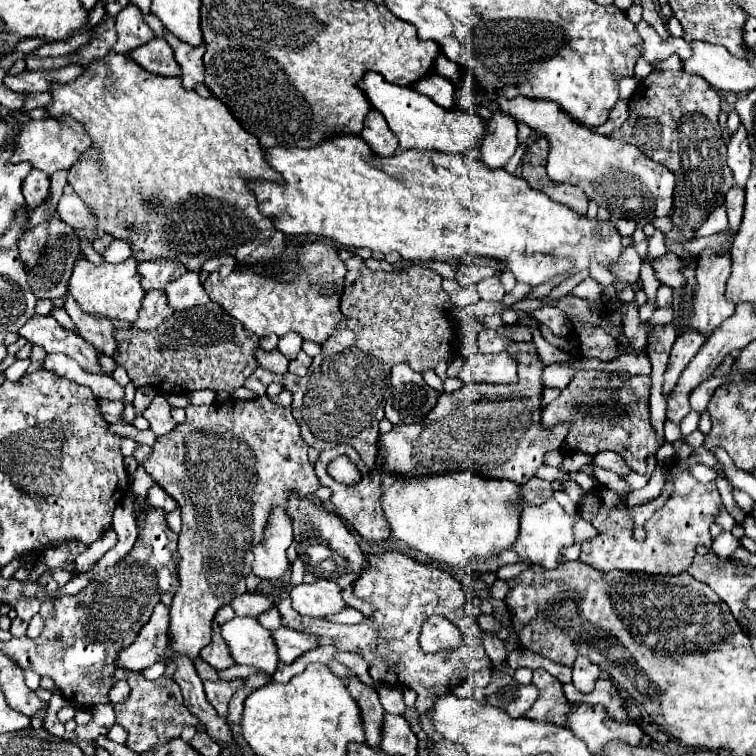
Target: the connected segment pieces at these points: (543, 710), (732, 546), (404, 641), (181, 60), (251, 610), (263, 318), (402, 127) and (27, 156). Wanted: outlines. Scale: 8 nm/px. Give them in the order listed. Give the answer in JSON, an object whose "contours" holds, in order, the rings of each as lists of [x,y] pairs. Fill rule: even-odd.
{"contours":[[[[542,668],[534,670],[532,684],[538,686],[540,696],[534,702],[534,706],[526,712],[526,718],[562,726],[566,720],[566,712],[568,712],[568,700],[562,692],[562,684]]],[[[722,532],[720,536],[716,536],[712,540],[712,550],[722,558],[722,560],[728,560],[734,550],[740,546],[740,540],[732,536],[732,532]]],[[[386,552],[386,554],[372,554],[366,558],[372,564],[372,570],[366,570],[356,580],[358,584],[358,598],[364,602],[370,602],[374,612],[366,616],[360,624],[332,624],[324,618],[304,618],[296,614],[296,610],[290,604],[290,598],[280,600],[278,612],[282,618],[282,624],[292,630],[300,630],[306,634],[316,634],[320,638],[332,638],[336,648],[344,648],[344,652],[360,654],[368,662],[368,672],[374,682],[390,684],[390,686],[406,686],[412,688],[418,694],[418,702],[422,702],[420,714],[424,714],[432,702],[434,696],[428,696],[428,688],[436,684],[444,684],[448,688],[454,688],[474,676],[478,670],[490,666],[490,658],[484,654],[484,648],[480,646],[480,626],[476,620],[472,620],[464,610],[464,590],[462,584],[452,578],[448,572],[434,568],[430,564],[420,564],[412,560],[406,554],[400,552]],[[432,616],[444,616],[448,618],[462,634],[462,646],[456,652],[436,652],[426,654],[418,646],[418,636],[422,622]]],[[[164,30],[164,40],[174,50],[176,62],[182,68],[182,84],[184,84],[184,88],[192,90],[196,84],[202,84],[204,82],[204,64],[202,64],[204,46],[188,46],[186,42],[180,42],[168,30]]],[[[246,592],[242,596],[236,596],[230,606],[234,608],[234,612],[238,616],[260,616],[262,612],[270,610],[274,606],[276,598],[274,596],[266,596],[262,592],[258,594],[252,594],[252,592]]],[[[322,240],[316,242],[302,242],[296,248],[298,252],[298,260],[296,260],[296,272],[298,276],[292,278],[290,282],[280,282],[276,280],[276,274],[272,272],[256,272],[252,266],[238,266],[236,270],[232,270],[224,280],[218,278],[218,272],[212,272],[206,282],[204,288],[210,296],[212,302],[216,302],[218,306],[222,306],[230,316],[234,316],[236,320],[240,320],[240,324],[254,332],[256,336],[264,338],[268,334],[278,334],[284,336],[286,332],[296,332],[300,334],[304,340],[322,344],[334,330],[334,326],[344,318],[340,314],[340,296],[342,296],[342,288],[344,288],[344,276],[346,276],[346,266],[338,256],[338,250]]],[[[368,72],[360,82],[358,82],[360,90],[366,92],[368,102],[372,102],[372,106],[384,114],[390,130],[398,136],[398,144],[400,150],[408,150],[408,148],[432,148],[438,152],[446,152],[446,154],[458,154],[458,152],[466,152],[468,148],[472,148],[482,136],[484,136],[484,122],[478,114],[468,112],[464,108],[442,108],[436,102],[432,102],[428,96],[418,94],[416,90],[408,88],[408,86],[396,86],[386,82],[380,74],[376,72]]],[[[42,118],[42,120],[28,120],[20,124],[20,130],[16,134],[16,138],[12,138],[14,142],[14,154],[12,154],[12,162],[30,162],[34,168],[46,172],[48,176],[52,176],[54,172],[62,170],[62,168],[72,168],[74,162],[80,158],[80,154],[90,146],[90,138],[84,132],[84,128],[80,126],[80,122],[72,120],[72,118]]]]}

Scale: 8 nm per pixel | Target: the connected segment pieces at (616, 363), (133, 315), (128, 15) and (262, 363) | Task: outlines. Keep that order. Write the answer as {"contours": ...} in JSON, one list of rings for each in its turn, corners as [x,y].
{"contours":[[[[626,352],[624,356],[608,362],[612,366],[612,372],[620,372],[626,370],[630,374],[650,374],[650,358],[644,352]]],[[[132,256],[118,264],[106,264],[106,262],[92,264],[86,258],[78,260],[68,282],[68,292],[84,312],[120,322],[136,322],[140,300],[144,298],[144,290],[140,286],[138,262]]],[[[128,4],[116,16],[116,32],[118,32],[118,42],[114,44],[114,52],[118,54],[128,54],[156,36],[150,30],[150,26],[142,20],[140,10],[132,4]]],[[[262,348],[256,350],[256,362],[260,368],[266,368],[270,372],[288,372],[288,358],[284,358],[284,354],[280,354],[278,350],[272,350],[272,352],[266,352]]]]}

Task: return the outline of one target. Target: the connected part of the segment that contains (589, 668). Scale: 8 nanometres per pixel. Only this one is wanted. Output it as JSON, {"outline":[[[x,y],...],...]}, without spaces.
{"outline":[[[580,656],[574,664],[574,678],[572,678],[572,684],[582,692],[582,694],[588,694],[594,690],[594,684],[600,676],[600,668],[596,664],[592,664],[588,658]]]}

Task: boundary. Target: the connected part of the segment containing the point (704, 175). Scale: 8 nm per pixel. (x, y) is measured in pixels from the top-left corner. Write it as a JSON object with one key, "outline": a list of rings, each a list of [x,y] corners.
{"outline":[[[678,56],[660,60],[654,64],[652,72],[638,82],[636,92],[628,100],[628,120],[614,130],[610,136],[622,142],[634,144],[640,152],[644,152],[654,162],[668,166],[672,174],[676,174],[676,218],[672,220],[672,230],[666,234],[666,246],[674,252],[682,262],[682,274],[686,276],[684,294],[680,306],[684,306],[684,298],[688,298],[688,290],[696,286],[696,256],[684,250],[684,242],[692,240],[694,228],[710,214],[702,210],[712,210],[714,206],[724,202],[726,192],[734,186],[732,172],[726,164],[726,144],[722,138],[722,128],[718,124],[718,114],[722,110],[722,100],[708,82],[700,76],[692,76],[684,72],[682,60]]]}

